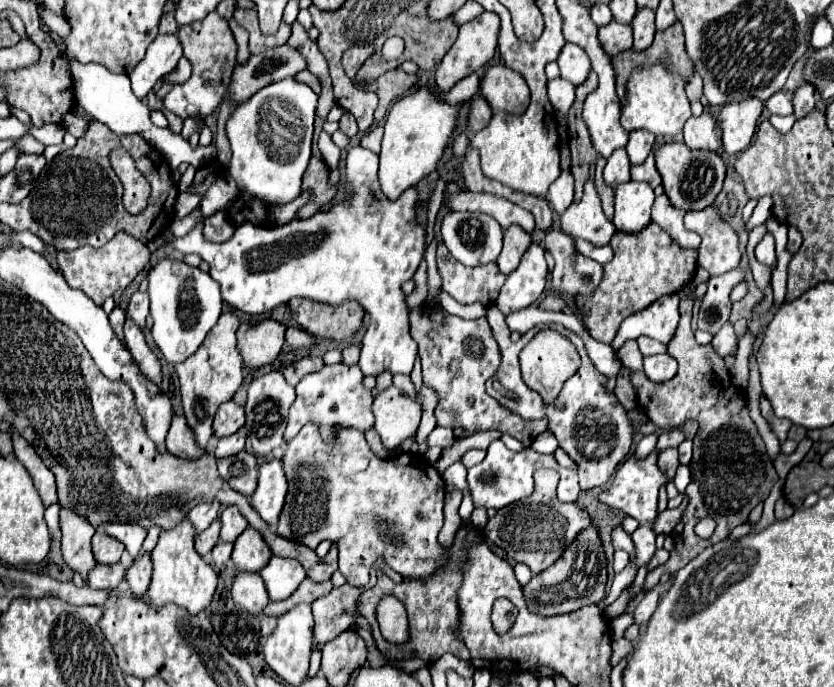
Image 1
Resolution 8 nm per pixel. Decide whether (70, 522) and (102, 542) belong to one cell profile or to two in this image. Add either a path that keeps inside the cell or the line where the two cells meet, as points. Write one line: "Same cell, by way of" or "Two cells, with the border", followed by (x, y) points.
Two cells, with the border (96, 529), (96, 532), (94, 533), (92, 539), (92, 551), (95, 560), (97, 560), (98, 563)

